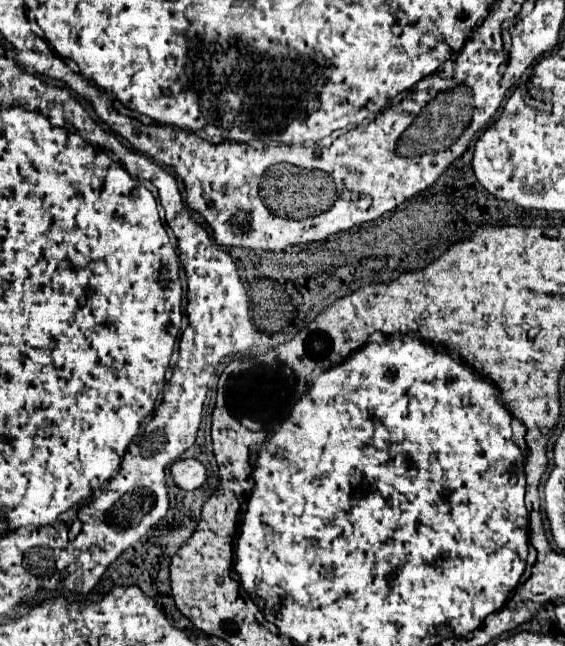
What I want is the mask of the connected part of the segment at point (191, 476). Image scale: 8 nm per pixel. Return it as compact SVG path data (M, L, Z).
M186 458L186 460L176 460L170 468L170 474L174 478L174 482L184 490L184 492L190 492L190 490L196 490L196 488L202 488L208 480L208 472L204 468L202 462L194 460L194 458Z

